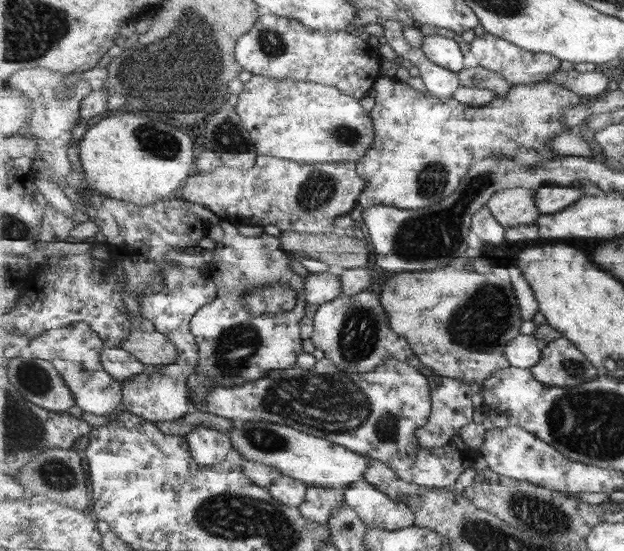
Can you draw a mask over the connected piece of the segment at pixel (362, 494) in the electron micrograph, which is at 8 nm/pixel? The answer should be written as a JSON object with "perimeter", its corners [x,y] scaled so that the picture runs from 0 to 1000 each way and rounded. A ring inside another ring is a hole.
{"perimeter":[[[572,873],[553,889],[553,913],[572,927],[590,956],[636,964],[662,955],[668,944],[651,913],[631,909],[588,873]]]}

